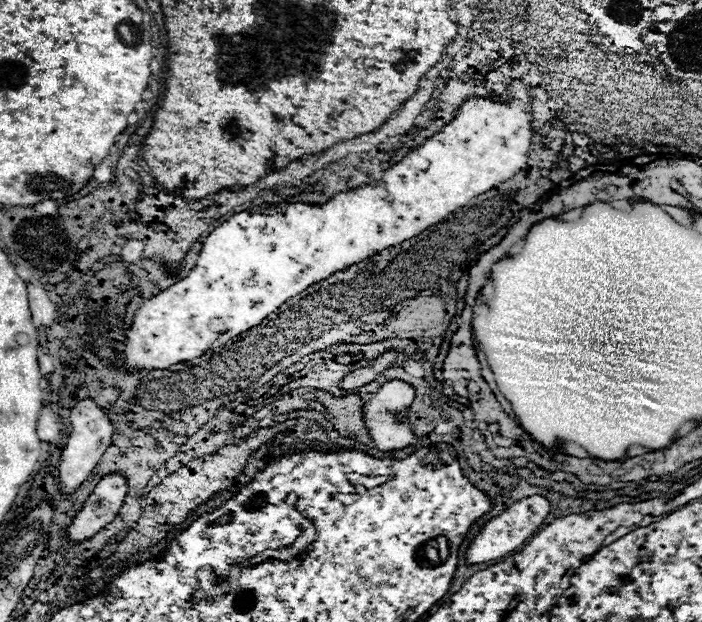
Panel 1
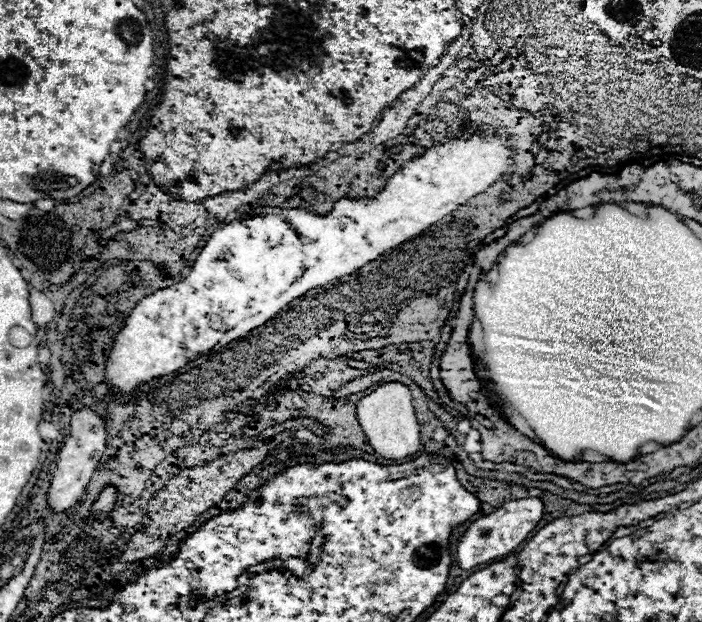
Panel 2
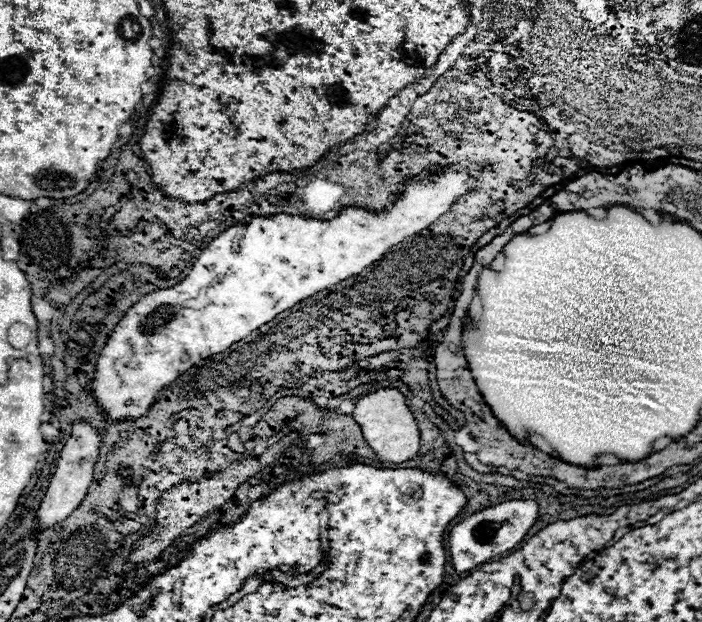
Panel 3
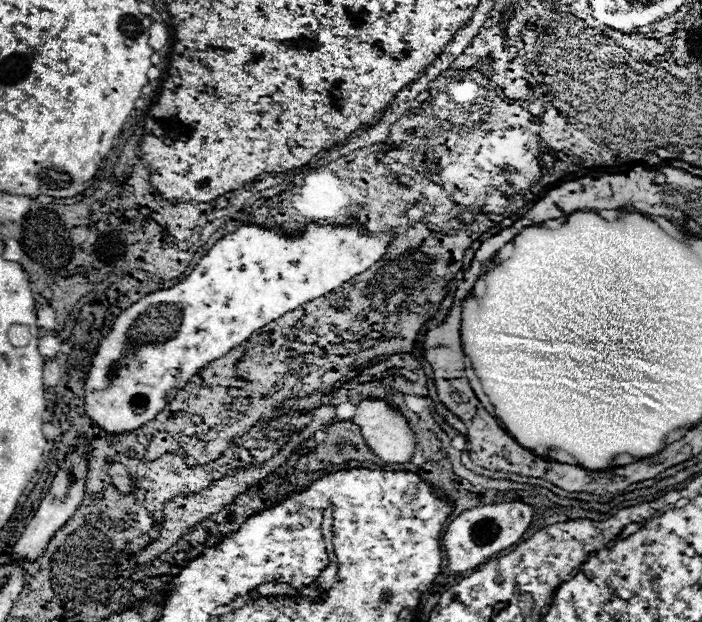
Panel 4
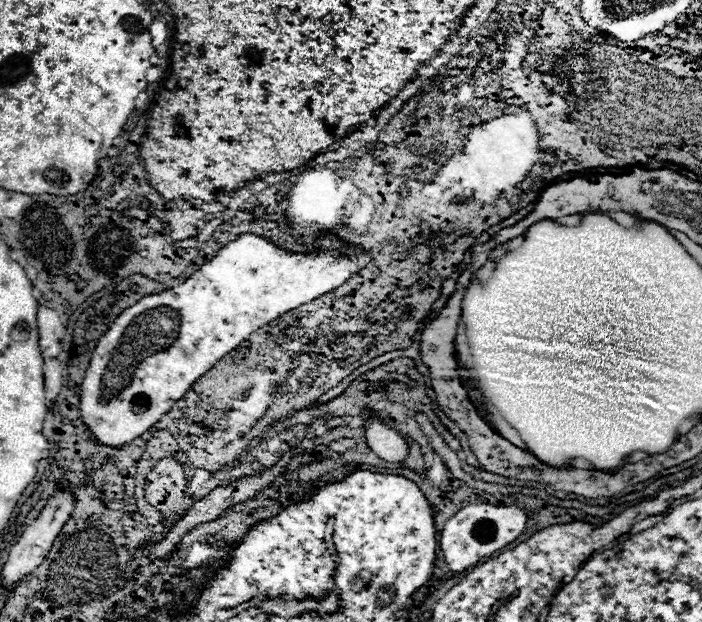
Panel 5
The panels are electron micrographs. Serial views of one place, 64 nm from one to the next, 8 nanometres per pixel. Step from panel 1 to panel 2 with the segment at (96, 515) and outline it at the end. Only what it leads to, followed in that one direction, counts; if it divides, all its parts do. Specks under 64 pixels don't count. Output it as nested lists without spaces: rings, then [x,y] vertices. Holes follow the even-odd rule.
[[[114,486],[104,488],[104,490],[100,492],[100,496],[98,496],[96,504],[94,504],[94,512],[96,512],[96,514],[102,514],[102,516],[106,516],[106,514],[112,510],[114,500],[116,500],[116,488],[114,488]]]

